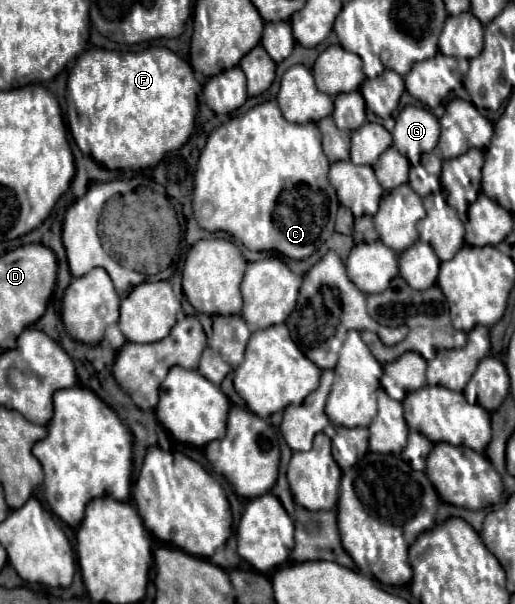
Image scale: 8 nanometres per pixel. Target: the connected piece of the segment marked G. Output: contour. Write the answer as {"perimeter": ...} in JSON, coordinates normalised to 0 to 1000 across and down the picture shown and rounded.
{"perimeter":[[[790,174],[763,214],[763,243],[783,253],[798,273],[810,273],[821,253],[837,253],[852,233],[852,200],[849,194],[825,180]]]}

